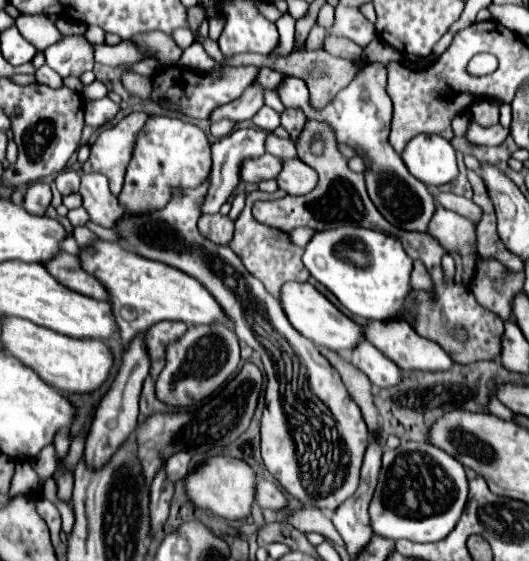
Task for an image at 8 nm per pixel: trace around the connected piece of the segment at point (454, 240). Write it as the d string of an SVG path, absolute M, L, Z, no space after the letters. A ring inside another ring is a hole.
M439 206L431 218L429 234L435 236L447 250L447 254L455 258L457 262L455 282L467 286L475 276L477 268L475 222Z

